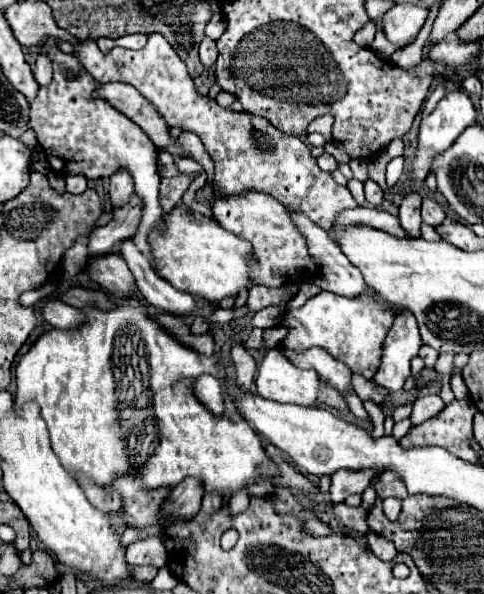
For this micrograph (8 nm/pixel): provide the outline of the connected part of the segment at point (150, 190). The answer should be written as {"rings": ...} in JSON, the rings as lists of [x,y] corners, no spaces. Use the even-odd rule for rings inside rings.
{"rings":[[[42,45],[38,53],[44,53],[52,59],[54,77],[52,83],[38,91],[38,97],[30,107],[30,127],[36,131],[38,143],[42,145],[50,167],[64,175],[84,175],[86,179],[102,179],[110,177],[114,171],[126,167],[130,169],[136,193],[144,201],[142,223],[132,237],[132,241],[140,247],[144,255],[152,261],[152,251],[148,245],[148,233],[162,225],[162,207],[158,203],[158,149],[154,143],[132,123],[126,115],[120,115],[110,103],[104,99],[92,99],[92,87],[96,87],[96,79],[84,71],[84,65],[70,53],[62,53],[60,47]]]}

